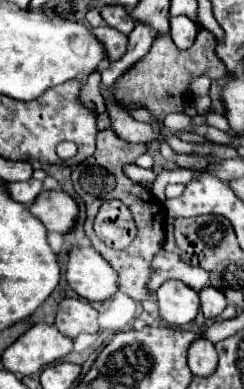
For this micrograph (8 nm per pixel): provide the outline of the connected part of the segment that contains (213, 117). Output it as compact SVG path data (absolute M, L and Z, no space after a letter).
M210 110L208 114L206 114L206 124L208 126L214 126L214 128L218 128L218 130L228 130L228 124L226 124L226 118L222 116L222 114L218 114L218 112L214 112L214 110Z

